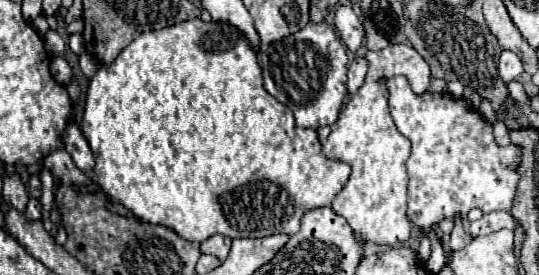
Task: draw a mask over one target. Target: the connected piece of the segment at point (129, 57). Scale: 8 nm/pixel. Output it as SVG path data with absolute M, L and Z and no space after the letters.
M202 18L186 20L182 24L174 24L162 30L150 30L134 38L110 66L100 66L94 78L90 80L86 93L86 106L82 116L82 134L86 136L94 158L94 178L104 190L106 196L124 204L130 212L134 212L140 220L150 224L162 224L172 228L180 238L188 242L204 242L214 234L222 234L228 238L262 238L272 234L296 234L300 230L300 218L304 212L330 206L334 196L344 188L350 166L340 160L328 160L320 150L320 140L316 130L300 130L296 128L294 114L286 104L278 102L264 90L262 84L262 70L256 62L256 52L238 28L226 22L202 22Z

